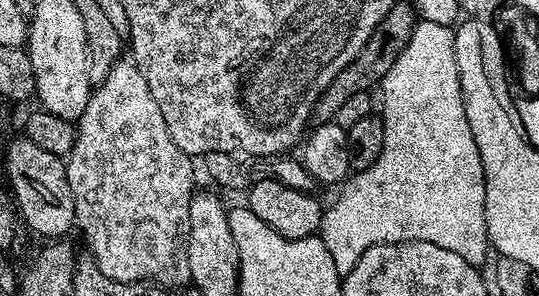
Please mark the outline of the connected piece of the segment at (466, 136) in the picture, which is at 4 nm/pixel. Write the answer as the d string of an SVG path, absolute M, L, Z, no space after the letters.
M423 20L417 21L414 32L402 48L402 52L394 60L392 67L386 72L386 76L378 83L378 117L384 125L384 135L382 136L382 152L364 170L355 171L339 187L340 195L333 200L329 206L323 207L320 216L320 229L318 237L326 244L326 249L330 251L330 256L334 259L334 268L343 276L354 268L362 256L370 248L378 244L387 242L429 242L438 244L438 248L446 248L449 252L458 252L462 260L466 260L472 266L477 268L483 267L484 257L490 254L490 243L488 241L488 229L484 219L484 173L482 172L482 160L478 156L478 144L474 144L474 132L470 132L470 120L466 120L466 108L462 104L460 95L460 81L458 80L458 64L454 60L454 30L451 26L430 23Z

